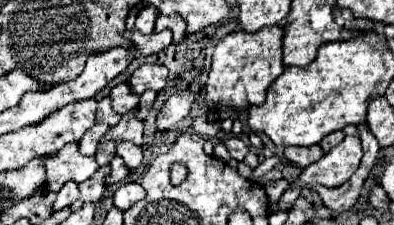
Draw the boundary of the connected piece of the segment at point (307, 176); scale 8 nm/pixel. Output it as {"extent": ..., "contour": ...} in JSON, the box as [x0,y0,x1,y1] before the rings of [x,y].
{"extent":[280,136,362,204],"contour":[[[346,136],[332,152],[324,154],[318,162],[304,168],[304,172],[292,182],[292,188],[280,198],[280,204],[294,204],[300,196],[300,182],[302,184],[322,184],[326,188],[342,186],[360,166],[362,160],[362,146],[358,136]]]}

